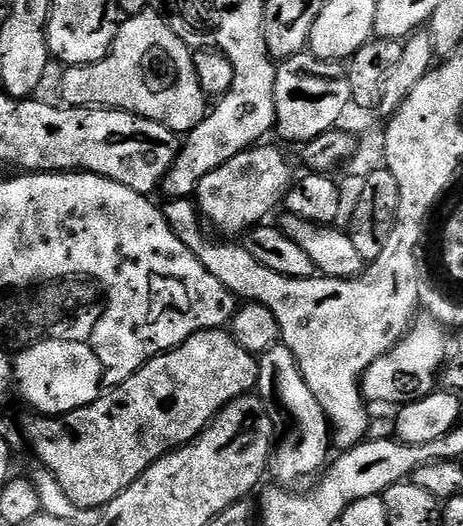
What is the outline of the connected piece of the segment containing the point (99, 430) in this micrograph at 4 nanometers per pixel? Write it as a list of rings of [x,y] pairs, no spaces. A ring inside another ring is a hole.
[[[219,329],[216,331],[197,331],[192,337],[188,337],[188,341],[184,341],[179,347],[173,347],[171,351],[165,351],[163,355],[157,355],[155,359],[149,359],[136,373],[132,373],[132,377],[128,377],[128,381],[124,381],[119,387],[112,391],[105,392],[96,401],[92,401],[92,405],[84,405],[80,409],[76,409],[67,415],[39,415],[31,414],[30,420],[25,424],[21,424],[20,430],[24,436],[25,442],[30,443],[32,450],[38,454],[38,459],[43,468],[54,474],[56,481],[60,481],[60,489],[64,489],[64,493],[68,493],[68,497],[72,501],[72,505],[83,509],[102,509],[113,501],[120,493],[124,493],[124,489],[128,489],[128,485],[132,485],[147,469],[154,464],[160,457],[164,457],[170,451],[177,451],[179,447],[185,443],[191,443],[198,434],[214,420],[220,412],[223,411],[228,404],[234,399],[239,399],[242,395],[249,395],[258,386],[258,359],[247,353],[244,348],[234,340],[229,330]]]

